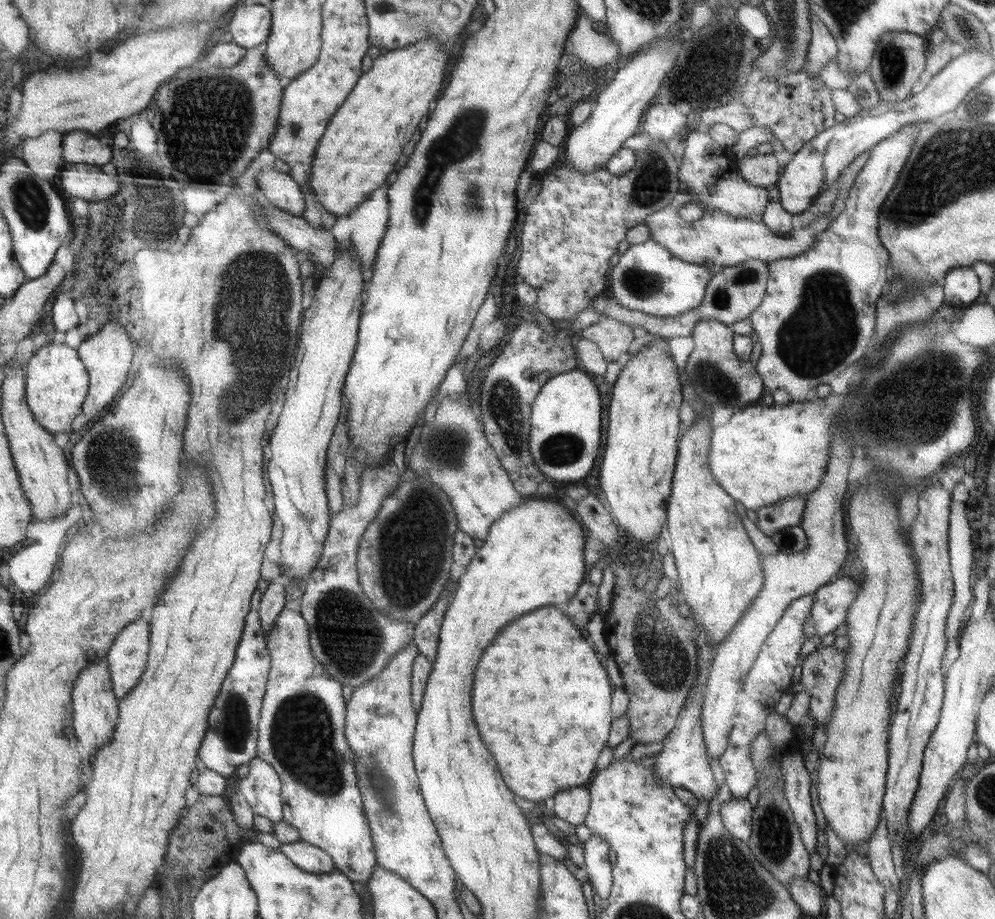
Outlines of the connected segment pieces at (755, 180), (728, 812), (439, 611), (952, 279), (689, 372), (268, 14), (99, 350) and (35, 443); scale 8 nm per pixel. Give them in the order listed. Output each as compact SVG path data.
M757 154L757 156L745 156L741 160L737 160L739 172L741 176L753 184L753 186L761 186L761 188L771 188L777 184L779 180L779 168L775 154Z
M729 800L719 806L721 824L741 842L749 842L753 830L753 810L747 800Z
M445 594L441 598L441 602L437 602L433 606L433 610L429 614L425 614L425 618L421 622L417 622L417 632L415 632L415 642L419 644L421 652L433 660L437 660L439 656L439 644L441 644L441 632L443 632L443 622L447 612L451 610L451 596Z
M957 266L947 272L941 288L945 290L945 302L955 306L959 302L969 304L979 296L979 278L971 270L971 266Z
M709 318L697 320L697 324L693 326L695 350L689 356L681 378L687 386L693 386L697 398L709 406L727 404L729 408L747 408L751 404L761 402L761 392L765 392L763 378L753 368L753 362L741 362L735 356L733 338L735 334L731 332L731 328Z
M263 4L237 6L229 24L233 42L247 50L265 48L273 34L273 10Z
M107 322L97 334L87 336L87 340L79 348L79 356L85 366L89 366L91 374L91 392L85 402L85 416L89 416L89 424L97 422L97 414L105 408L111 408L115 400L119 400L125 392L125 382L129 380L129 370L133 364L133 342L127 330L119 322Z
M27 364L7 366L9 378L5 380L5 384L1 388L1 396L3 396L1 412L5 418L11 446L13 446L13 458L15 458L19 474L21 474L23 490L29 498L29 504L33 506L35 520L59 518L59 516L65 516L73 508L75 494L69 486L71 464L65 456L65 450L61 450L61 446L57 446L53 432L45 430L45 426L41 426L41 422L37 422L37 418L33 416L29 400L27 400L27 380L25 380L23 368L27 368Z

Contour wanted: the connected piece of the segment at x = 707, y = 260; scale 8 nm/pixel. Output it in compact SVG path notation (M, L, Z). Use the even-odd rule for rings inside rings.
M677 192L677 196L669 202L669 206L653 212L647 218L647 226L651 230L651 240L665 246L675 258L679 258L683 262L697 264L697 266L711 266L715 270L721 270L727 266L737 266L745 260L761 260L761 262L769 264L769 262L781 260L781 258L793 258L793 256L801 254L803 250L809 250L809 246L813 246L819 232L831 228L831 222L827 220L829 212L821 214L807 228L799 228L799 230L795 228L785 236L773 234L765 226L763 220L755 222L749 218L731 218L729 214L725 214L721 210L711 210L711 208L705 208L705 216L701 220L685 222L681 218L679 210L685 202L691 202L691 200L693 200L691 194Z

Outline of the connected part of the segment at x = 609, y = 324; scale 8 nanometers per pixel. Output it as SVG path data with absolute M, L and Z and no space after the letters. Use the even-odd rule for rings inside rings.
M601 318L597 324L583 330L583 338L593 340L603 352L607 362L617 362L619 358L627 358L631 354L629 346L635 334L633 328L625 322L613 318Z

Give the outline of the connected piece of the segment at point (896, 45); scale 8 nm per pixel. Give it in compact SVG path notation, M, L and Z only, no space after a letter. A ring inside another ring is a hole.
M885 32L879 40L879 44L875 46L875 54L873 60L869 64L869 76L873 80L873 86L879 94L879 102L887 102L887 104L895 104L895 102L905 102L911 96L911 86L915 82L919 82L921 72L925 72L927 66L927 58L925 58L925 50L931 48L929 44L925 46L925 40L917 34L909 34L909 32Z

